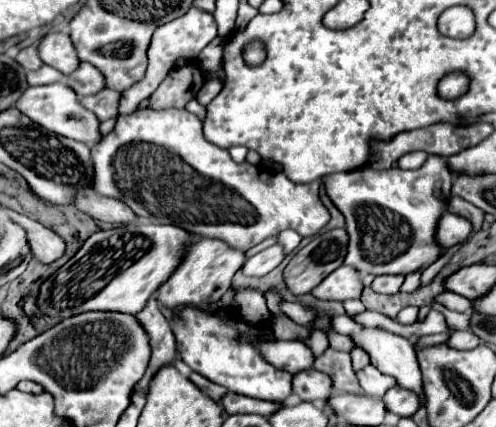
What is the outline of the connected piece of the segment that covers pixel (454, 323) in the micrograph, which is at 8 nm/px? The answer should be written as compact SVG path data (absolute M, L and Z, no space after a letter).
M439 303L431 305L435 311L442 313L446 319L447 325L456 331L468 330L470 323L470 315L468 313L459 313L450 311Z

